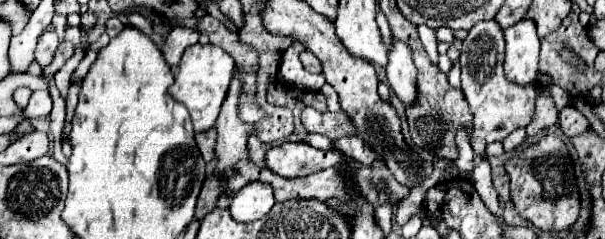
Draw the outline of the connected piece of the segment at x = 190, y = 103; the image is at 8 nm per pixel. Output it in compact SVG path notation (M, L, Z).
M196 43L184 51L178 73L176 73L176 81L170 87L170 93L176 101L184 103L186 109L190 111L194 131L208 131L210 127L214 127L220 105L226 97L228 83L232 79L232 71L234 71L234 59L218 45Z

